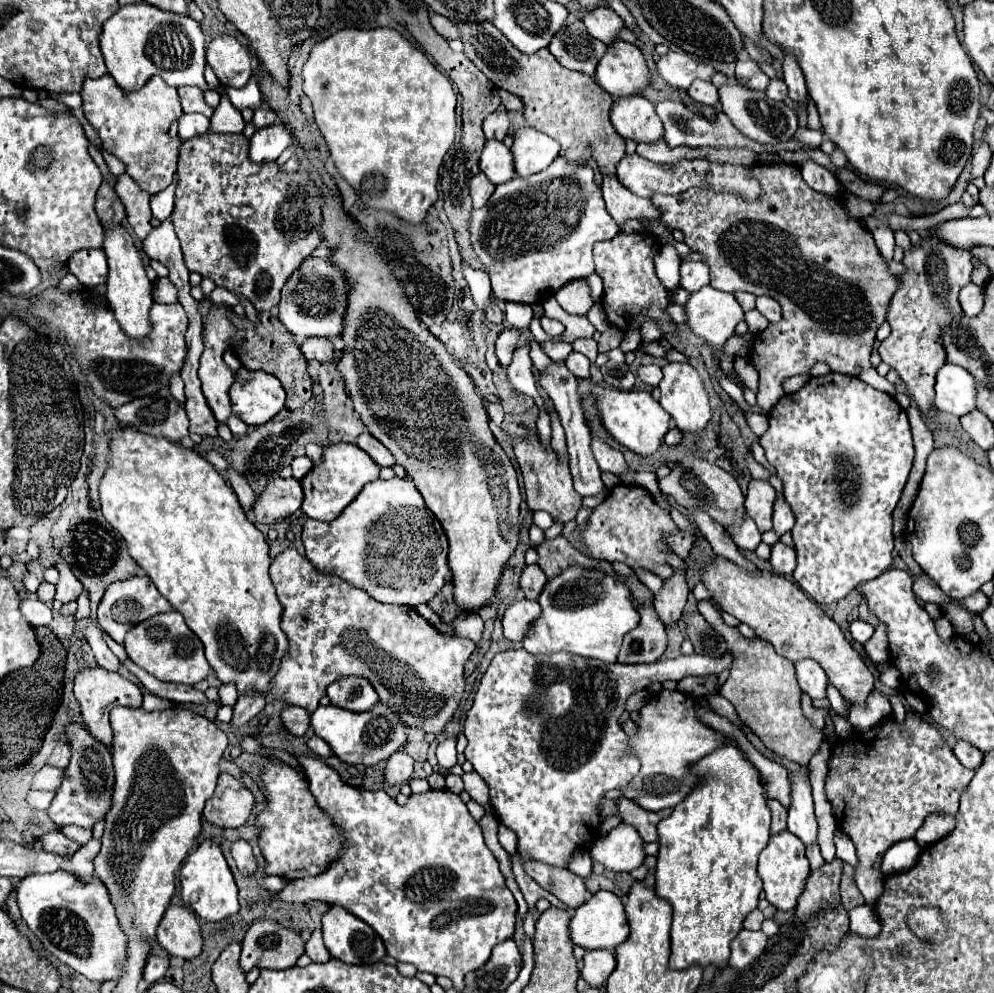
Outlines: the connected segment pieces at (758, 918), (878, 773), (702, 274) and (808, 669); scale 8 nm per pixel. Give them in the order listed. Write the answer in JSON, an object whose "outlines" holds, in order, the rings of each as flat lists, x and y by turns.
{"outlines":[[[753,909,747,917,745,917,745,921,743,921,743,927,745,929,751,929,751,931,759,931,759,927,761,927,761,923,763,923,763,913,759,911,759,909]],[[907,711,903,723,885,717,867,731,853,731,837,739,829,757,825,793,839,829,855,843,859,857,855,883,865,903,873,905,883,894,883,875,879,873,883,853,895,841,913,839,925,817,933,813,955,817,959,797,973,773,957,761,937,725,913,711]],[[685,261,681,263,681,287,689,293,699,291,709,283,709,269,703,261]],[[803,659,795,663,797,671,797,681,799,687,811,695,813,699,823,699,825,697,825,687,827,687,827,675,823,673,821,665,811,659]]]}

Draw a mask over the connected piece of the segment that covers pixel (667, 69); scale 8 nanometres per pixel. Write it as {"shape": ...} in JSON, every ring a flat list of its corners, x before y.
{"shape":[[669,51,657,61,657,71,669,85,681,89,689,89,693,79,709,81,711,75,715,73,713,67,705,63,697,63,687,53,675,53,675,51]]}

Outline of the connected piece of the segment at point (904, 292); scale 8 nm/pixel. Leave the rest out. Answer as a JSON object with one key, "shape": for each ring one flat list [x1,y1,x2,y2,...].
{"shape":[[929,229,921,245,905,251,903,265,907,267,901,275,901,285,893,295,887,311,887,323,891,325,891,335,881,341,877,349,881,359,897,369,899,377,905,381,911,399,919,411,927,417,933,407,933,385,937,371,945,365,945,351,941,347,939,335,955,317,961,315,961,305,957,301,961,287,971,281,971,251,957,249,939,241,939,237]]}

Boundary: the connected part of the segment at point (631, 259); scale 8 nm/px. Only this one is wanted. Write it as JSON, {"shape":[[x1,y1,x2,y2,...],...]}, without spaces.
{"shape":[[643,231,635,235,617,233,615,239,595,243,593,247,593,259,595,259,595,273,603,279,603,307,607,311,607,319,617,325,621,331,639,329,645,317,651,317,659,321,663,327,663,333,671,333,675,329,675,323,665,315,665,307,669,305,667,289,661,285,661,281,655,275,653,257,659,251,659,241]]}

